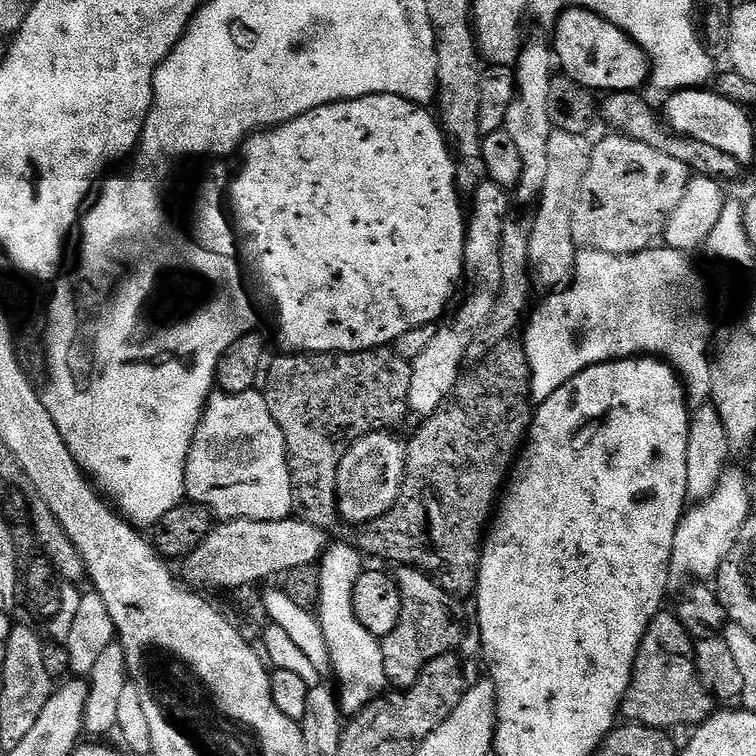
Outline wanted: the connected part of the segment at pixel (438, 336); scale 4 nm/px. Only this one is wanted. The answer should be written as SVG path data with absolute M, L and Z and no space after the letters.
M487 179L476 187L474 199L476 201L472 204L472 212L470 208L464 237L464 267L467 279L469 281L473 280L472 293L465 298L464 305L456 313L453 311L436 328L434 338L430 338L430 343L426 345L425 352L418 354L418 358L411 361L410 364L412 377L410 378L407 407L409 409L413 408L420 415L420 418L433 416L444 405L448 395L456 389L456 382L460 379L462 369L466 364L470 342L475 338L476 331L486 323L488 316L494 310L494 302L501 290L502 265L500 253L502 251L502 241L505 239L504 223L508 220L508 200L510 204L510 196L501 185Z

